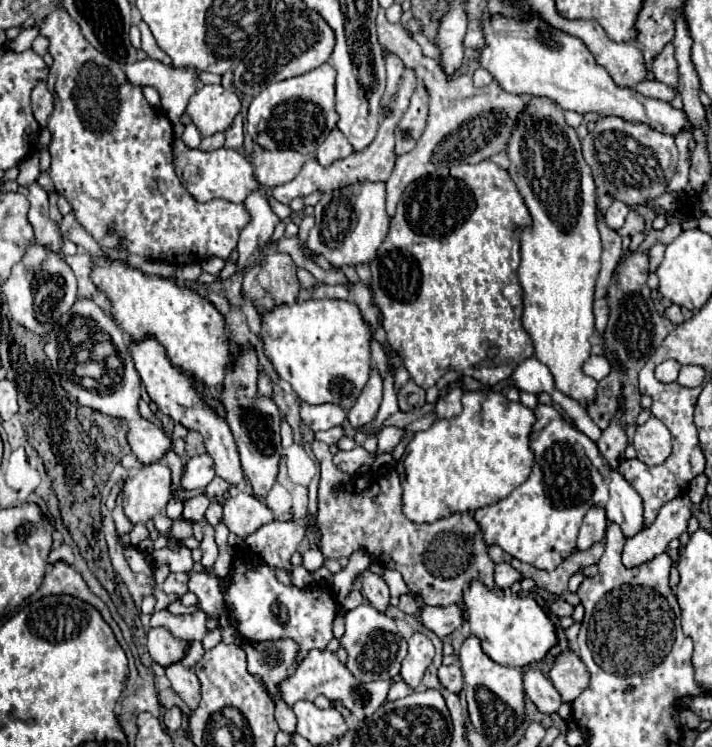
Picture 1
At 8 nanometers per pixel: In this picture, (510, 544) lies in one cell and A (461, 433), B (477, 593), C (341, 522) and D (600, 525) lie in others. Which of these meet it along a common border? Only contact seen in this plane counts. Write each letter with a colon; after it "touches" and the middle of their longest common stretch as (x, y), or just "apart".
A: touches (528, 475)
B: apart
C: touches (480, 530)
D: touches (585, 514)

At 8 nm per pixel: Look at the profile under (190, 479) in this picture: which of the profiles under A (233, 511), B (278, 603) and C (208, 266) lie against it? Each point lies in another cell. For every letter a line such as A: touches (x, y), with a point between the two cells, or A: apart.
A: apart
B: apart
C: apart

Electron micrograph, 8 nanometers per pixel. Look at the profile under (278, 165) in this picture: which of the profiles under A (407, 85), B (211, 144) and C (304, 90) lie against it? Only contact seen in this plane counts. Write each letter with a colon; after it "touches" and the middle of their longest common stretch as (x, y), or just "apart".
A: touches (293, 178)
B: apart
C: touches (282, 148)

